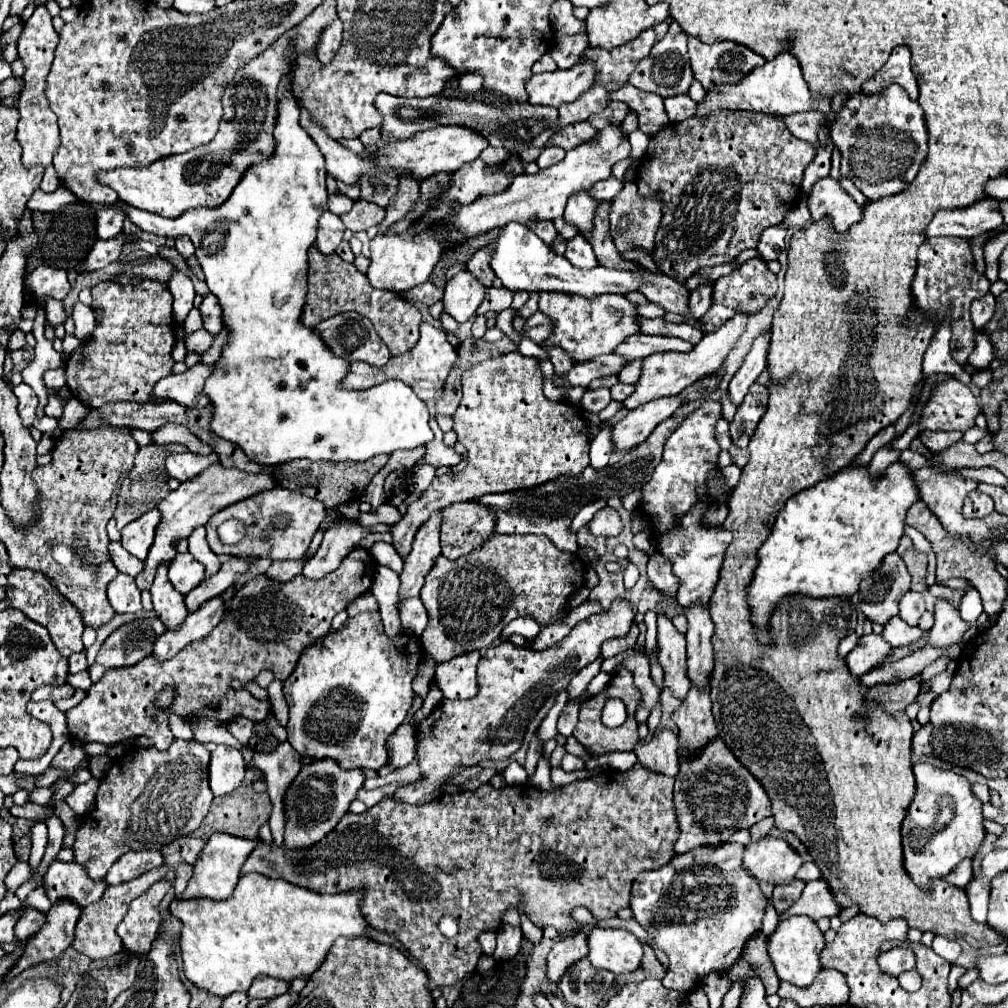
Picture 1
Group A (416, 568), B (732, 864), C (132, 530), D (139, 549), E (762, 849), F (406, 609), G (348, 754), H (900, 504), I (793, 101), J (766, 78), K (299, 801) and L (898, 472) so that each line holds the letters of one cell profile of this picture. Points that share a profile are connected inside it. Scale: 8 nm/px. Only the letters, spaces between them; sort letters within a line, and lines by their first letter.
A
B
C D
E
F
G
H L
I J
K

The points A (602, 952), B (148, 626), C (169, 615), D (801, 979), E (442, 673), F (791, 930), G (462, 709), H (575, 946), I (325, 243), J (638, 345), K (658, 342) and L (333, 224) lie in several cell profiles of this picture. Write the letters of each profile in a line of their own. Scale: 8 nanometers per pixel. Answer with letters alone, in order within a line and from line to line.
A
B
C
D F
E
G
H
I L
J K

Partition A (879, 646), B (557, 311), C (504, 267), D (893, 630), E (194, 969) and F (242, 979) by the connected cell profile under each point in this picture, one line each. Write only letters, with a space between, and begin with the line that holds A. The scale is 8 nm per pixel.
A
B
C
D
E F

